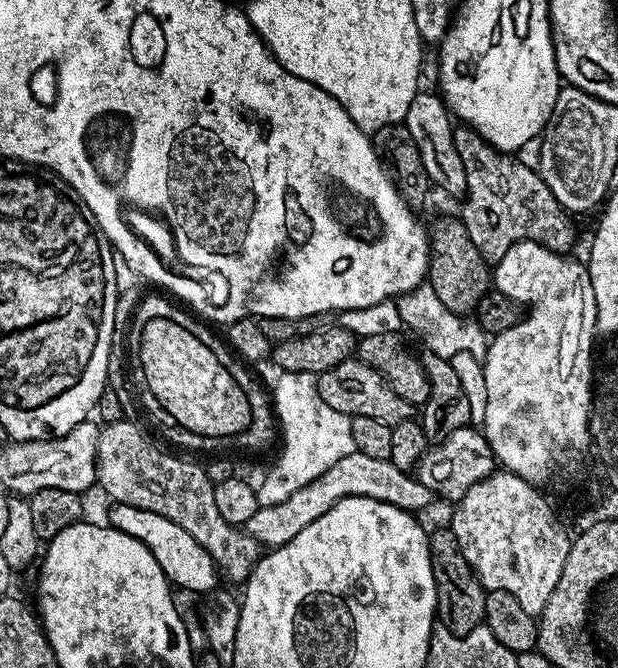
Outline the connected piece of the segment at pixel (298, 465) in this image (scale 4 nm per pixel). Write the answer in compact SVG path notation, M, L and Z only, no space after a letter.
M280 372L277 377L274 412L278 417L279 431L280 428L284 431L284 449L276 465L265 474L264 481L256 488L256 502L262 508L286 502L290 494L298 494L302 486L310 486L314 478L326 474L334 462L356 451L354 436L350 434L350 417L322 402L313 373Z

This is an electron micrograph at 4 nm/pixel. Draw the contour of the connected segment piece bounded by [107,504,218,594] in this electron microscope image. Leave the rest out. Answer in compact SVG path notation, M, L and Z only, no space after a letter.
M116 504L108 512L107 523L122 534L130 534L130 538L138 538L138 542L146 545L150 554L154 554L158 566L162 566L169 585L205 594L218 581L218 569L210 554L206 554L206 550L198 546L198 542L194 542L194 538L190 538L190 534L186 534L182 526L178 526L178 522L162 518L162 514L142 512L129 504Z

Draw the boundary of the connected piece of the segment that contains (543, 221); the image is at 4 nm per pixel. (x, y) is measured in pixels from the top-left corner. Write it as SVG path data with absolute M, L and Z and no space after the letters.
M460 126L453 131L454 146L466 172L466 192L462 197L464 209L459 219L470 234L470 242L478 246L478 254L489 262L501 260L514 246L523 240L541 244L561 254L571 253L576 232L572 229L569 213L554 198L550 186L541 178L539 171L519 160L519 155L501 152L488 144L474 129Z

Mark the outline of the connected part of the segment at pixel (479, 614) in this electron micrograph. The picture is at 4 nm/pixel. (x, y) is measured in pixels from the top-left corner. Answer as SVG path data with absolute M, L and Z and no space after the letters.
M450 530L432 532L428 549L434 570L434 586L436 587L436 611L438 620L443 627L449 628L455 636L470 634L470 630L484 624L486 610L486 590L472 573L472 568L462 558L462 550L458 550L458 542Z

